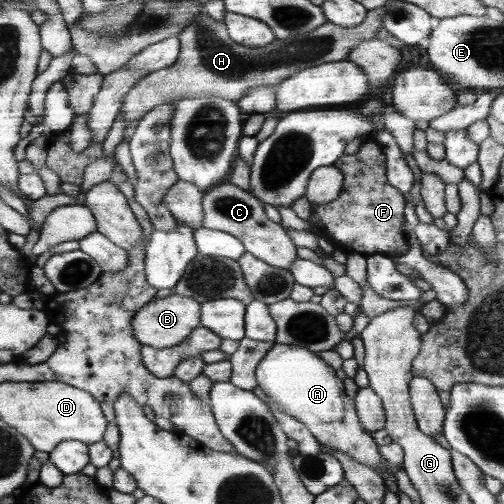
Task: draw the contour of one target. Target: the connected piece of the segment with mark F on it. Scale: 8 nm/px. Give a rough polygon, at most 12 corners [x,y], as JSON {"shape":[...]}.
{"shape":[[372,139],[340,160],[339,197],[314,207],[331,242],[408,252],[404,196]]}

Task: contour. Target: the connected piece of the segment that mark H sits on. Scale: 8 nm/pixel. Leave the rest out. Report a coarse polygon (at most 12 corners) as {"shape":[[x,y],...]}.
{"shape":[[208,13],[182,34],[179,62],[125,96],[129,125],[198,94],[238,101],[302,70],[344,61],[375,37],[358,27],[249,47]]}

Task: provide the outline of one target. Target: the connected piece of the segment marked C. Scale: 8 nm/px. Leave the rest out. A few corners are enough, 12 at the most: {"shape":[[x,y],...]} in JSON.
{"shape":[[238,185],[205,193],[204,227],[289,270],[296,246],[264,202]]}

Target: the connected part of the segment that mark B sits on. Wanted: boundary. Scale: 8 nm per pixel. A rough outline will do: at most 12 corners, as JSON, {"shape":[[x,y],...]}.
{"shape":[[173,293],[135,318],[136,338],[158,349],[203,326],[203,304]]}

